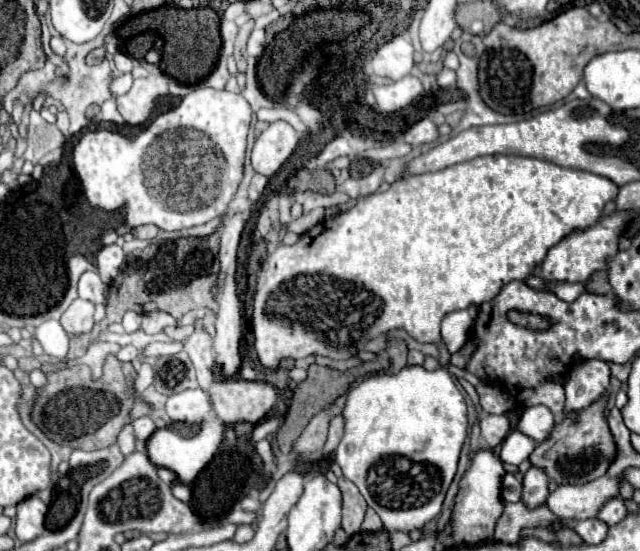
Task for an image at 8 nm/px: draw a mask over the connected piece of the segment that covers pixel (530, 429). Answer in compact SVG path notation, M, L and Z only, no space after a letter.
M527 407L517 423L517 429L537 441L543 441L549 431L553 429L553 423L555 423L555 417L553 413L547 409L547 407Z

